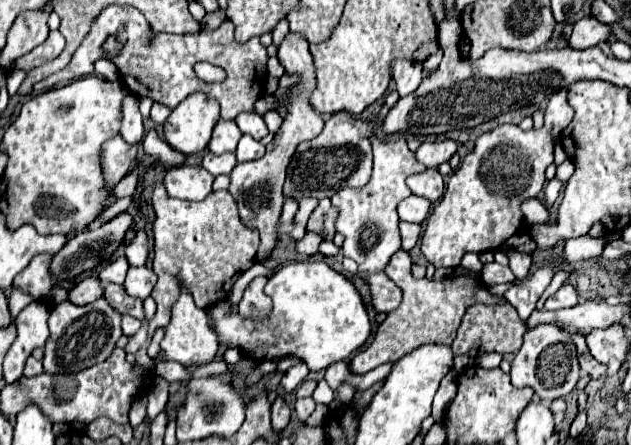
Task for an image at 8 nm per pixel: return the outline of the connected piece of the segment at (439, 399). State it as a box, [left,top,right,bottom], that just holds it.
[433,369,457,423]

